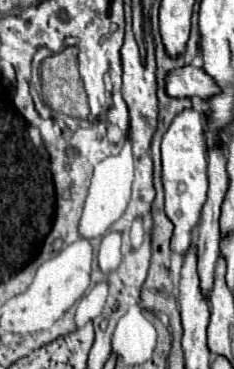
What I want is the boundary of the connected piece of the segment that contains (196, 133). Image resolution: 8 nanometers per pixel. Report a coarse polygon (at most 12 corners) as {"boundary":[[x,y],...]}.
{"boundary":[[183,109],[161,141],[171,249],[207,199],[205,119]]}

